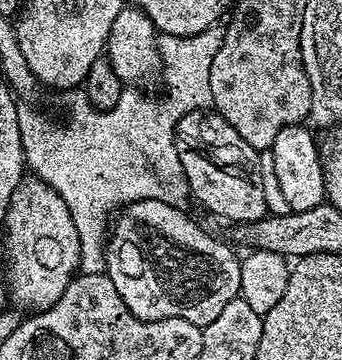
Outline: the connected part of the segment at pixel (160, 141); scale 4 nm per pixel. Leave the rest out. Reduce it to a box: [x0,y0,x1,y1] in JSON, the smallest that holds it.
[18,25,222,275]

